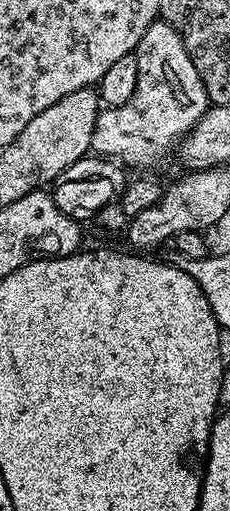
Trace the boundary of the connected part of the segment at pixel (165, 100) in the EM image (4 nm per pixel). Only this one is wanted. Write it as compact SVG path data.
M157 21L146 29L135 49L138 61L138 89L126 105L104 107L94 121L91 150L121 164L152 167L174 151L209 109L202 79L183 45L182 37L170 24Z

